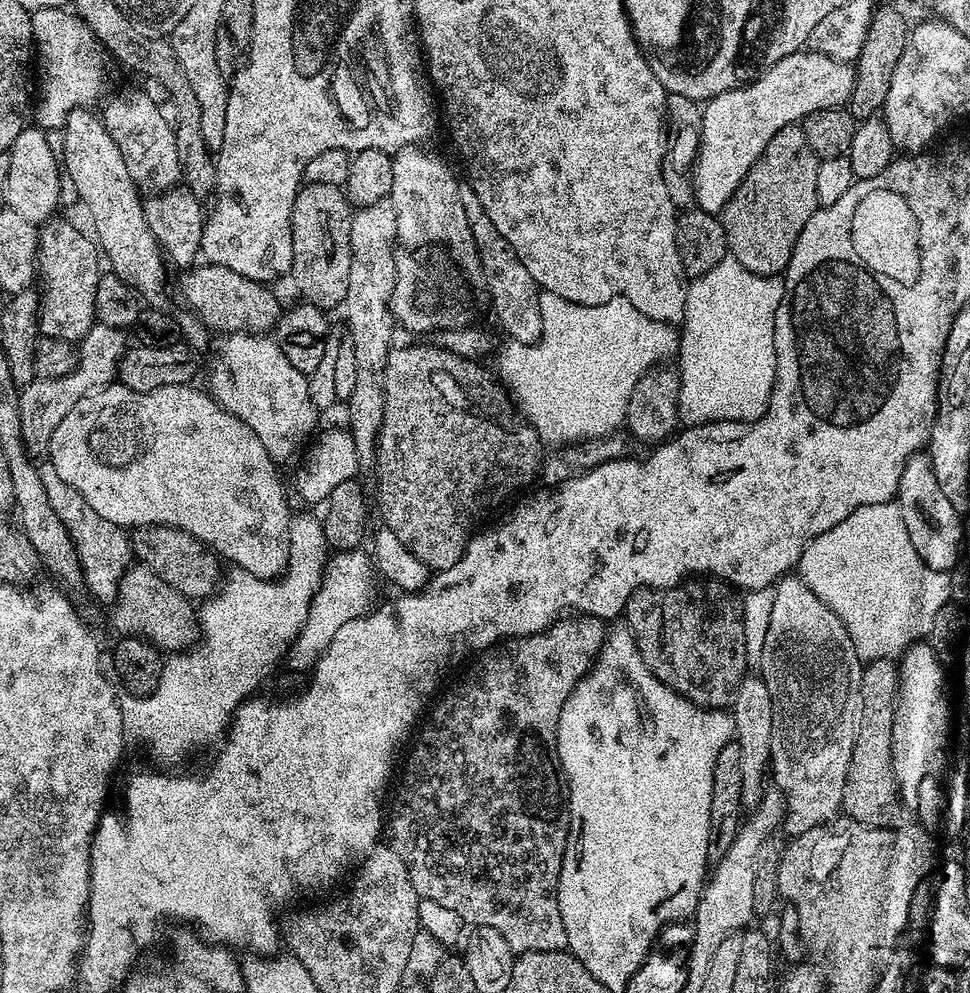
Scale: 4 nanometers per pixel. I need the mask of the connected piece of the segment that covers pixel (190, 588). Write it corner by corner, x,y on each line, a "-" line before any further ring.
145,524
135,529
130,539
133,557
189,600
198,602
216,591
222,577
221,561
207,544
196,540
190,533
165,524

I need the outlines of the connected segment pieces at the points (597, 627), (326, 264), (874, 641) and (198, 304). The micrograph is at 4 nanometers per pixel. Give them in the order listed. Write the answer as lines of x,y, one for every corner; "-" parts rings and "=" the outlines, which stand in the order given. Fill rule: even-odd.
581,615
576,620
561,619
559,622
547,628
545,632
536,632
532,636
518,636
509,638
477,655
476,662
463,674
460,680
456,680
444,692
444,697
437,702
432,708
432,713
428,716
428,721
419,728
415,733
416,741
412,744
412,750
408,756
408,762
404,766
404,774
400,778
400,786
396,792
396,801
392,804
392,822
390,828
392,830
391,847
395,848
396,853
402,858
402,862
406,866
406,870
410,874
410,882
414,886
416,895
421,900
429,900
430,902
438,902
438,906
446,906
446,910
454,910
454,914
458,914
458,918
462,918
465,925
475,926
477,928
489,928
490,930
498,930
498,934
502,934
502,938
506,938
506,942
512,947
513,953
521,952
563,952
568,947
568,939
566,938
566,926
562,926
562,910
558,910
558,894
556,891
560,888
560,871
562,870
562,862
564,861
564,851
566,850
566,842
568,841
568,794
566,791
566,781
563,772
560,771
560,759
558,758
558,746
556,745
556,731
558,730
558,718
562,706
566,706
566,698
570,698
570,694
574,690
574,686
584,675
588,673
592,667
596,656
600,653
600,648
604,645
606,635
605,621
597,619
596,616
=
305,183
294,198
292,211
292,270
290,280
296,283
303,299
309,304
323,305
323,300
343,302
346,298
346,286
350,278
350,222
354,208
344,188
335,188
325,184
=
896,502
875,504
874,506
858,506
858,510
854,510
854,514
850,514
850,518
842,518
842,522
838,522
838,526
833,526
831,530
826,530
826,534
818,534
818,538
814,538
802,554
798,565
798,575
800,580
806,582
806,586
814,594
818,594
818,598
822,598
822,602
826,602
826,606
830,606
830,610
834,610
834,614
838,614
838,618
842,618
842,626
846,626
846,634
850,634
850,642
861,662
896,660
904,655
910,645
931,637
934,618
938,618
938,610
949,607
951,600
948,599
952,596
951,578
944,573
944,570
931,568
918,554
918,550
914,550
912,536
909,534
906,522
902,518
899,503
=
207,262
187,269
181,276
184,276
180,280
181,298
209,329
218,328
222,334
268,334
280,321
280,300
268,289
271,287
267,283
234,274
234,270
226,270
226,266

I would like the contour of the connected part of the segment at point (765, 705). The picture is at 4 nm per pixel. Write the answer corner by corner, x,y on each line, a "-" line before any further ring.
759,674
745,675
736,698
730,705
730,711
736,722
734,742
742,750
742,802
745,809
751,810
757,808
760,799
764,797
764,779
769,779
772,759
774,706
770,702
770,690
766,690
766,682

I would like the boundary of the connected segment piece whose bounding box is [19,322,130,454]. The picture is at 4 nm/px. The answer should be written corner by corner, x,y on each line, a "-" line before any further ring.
95,323
92,329
86,333
83,340
79,341
76,353
76,365
70,374
62,378
46,378
45,380
33,378
29,384
19,389
20,393
20,417
22,418
22,438
24,447
29,453
47,453
48,443
58,430
58,422
82,402
90,394
108,387
117,379
120,359
124,357
130,340
126,337
125,329
106,326
102,323

